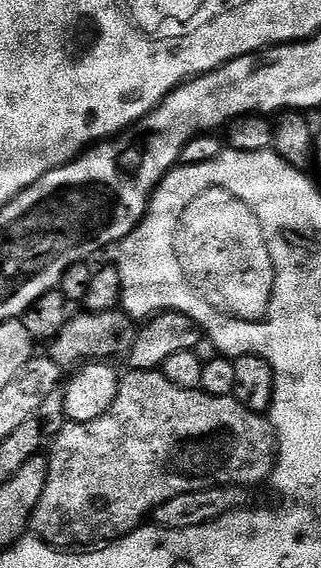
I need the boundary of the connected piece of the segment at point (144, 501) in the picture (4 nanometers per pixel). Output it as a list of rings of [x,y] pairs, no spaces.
[[[132,371],[125,374],[120,380],[120,392],[110,405],[110,409],[102,417],[98,417],[89,423],[64,424],[62,433],[52,442],[52,446],[46,455],[48,461],[48,476],[42,489],[42,501],[38,501],[38,509],[34,509],[30,531],[35,538],[48,543],[57,549],[95,549],[101,545],[116,542],[116,540],[128,535],[145,522],[144,519],[151,516],[170,497],[179,497],[182,493],[194,493],[198,489],[210,489],[211,487],[243,487],[251,489],[255,483],[260,483],[269,478],[273,467],[276,466],[276,434],[271,423],[263,414],[251,411],[242,406],[233,396],[214,397],[202,390],[187,391],[178,389],[166,381],[166,377],[160,371]]]

